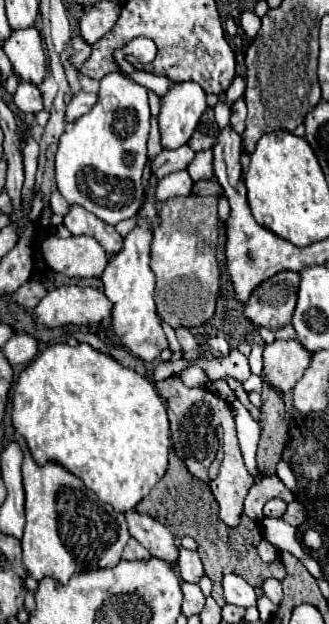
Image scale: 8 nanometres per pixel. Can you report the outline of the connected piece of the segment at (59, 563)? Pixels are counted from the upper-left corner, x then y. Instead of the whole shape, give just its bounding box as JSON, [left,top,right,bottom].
[20,441,130,583]

